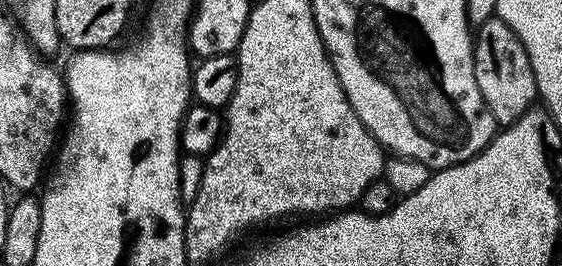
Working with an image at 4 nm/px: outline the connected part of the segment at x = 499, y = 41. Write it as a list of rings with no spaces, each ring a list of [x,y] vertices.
[[[497,16],[486,19],[477,25],[474,39],[474,71],[476,85],[480,88],[480,96],[484,96],[484,104],[488,104],[488,112],[498,122],[499,127],[511,126],[524,112],[535,105],[538,98],[536,76],[532,72],[532,60],[528,60],[528,52],[524,52],[524,44],[520,44],[520,36],[504,24]]]

